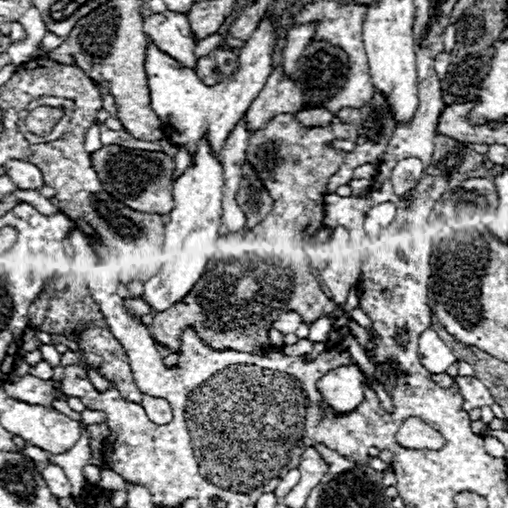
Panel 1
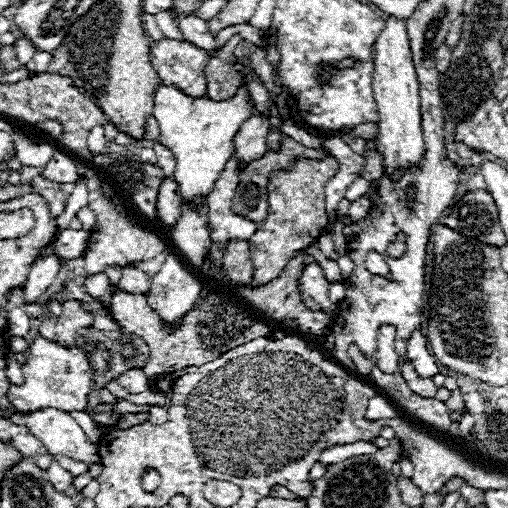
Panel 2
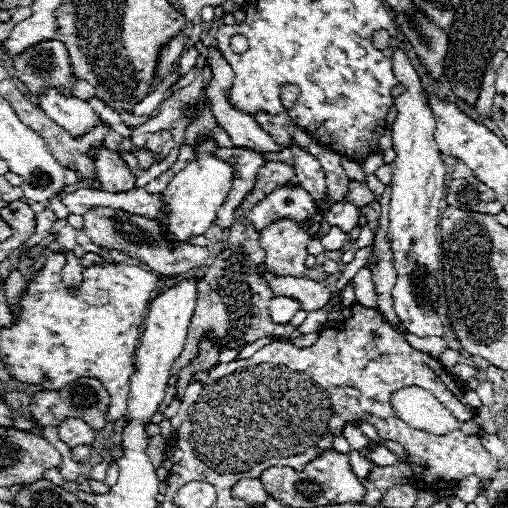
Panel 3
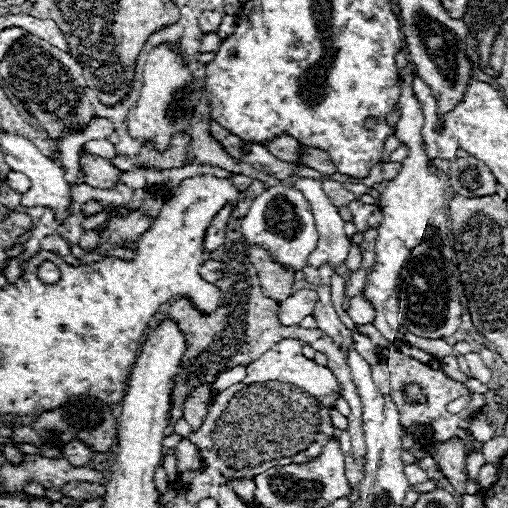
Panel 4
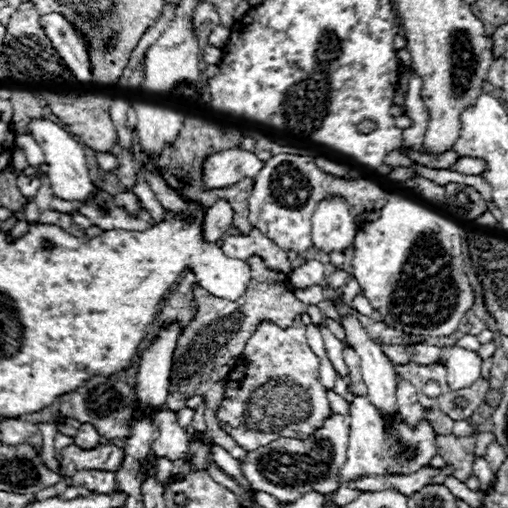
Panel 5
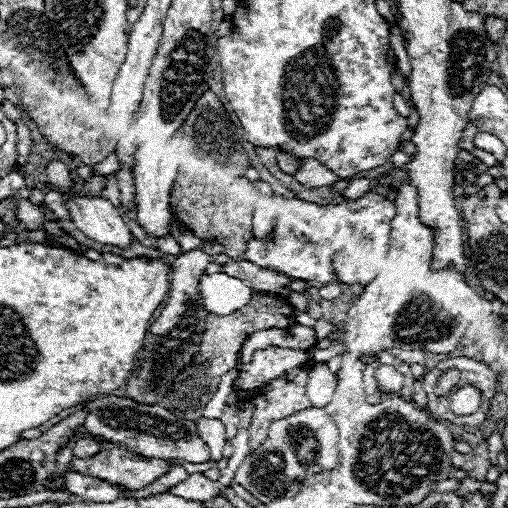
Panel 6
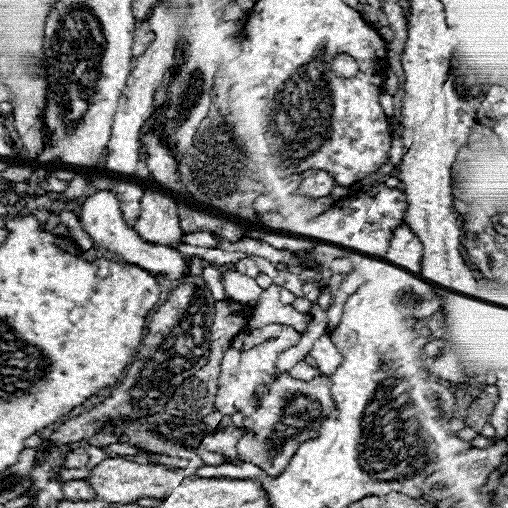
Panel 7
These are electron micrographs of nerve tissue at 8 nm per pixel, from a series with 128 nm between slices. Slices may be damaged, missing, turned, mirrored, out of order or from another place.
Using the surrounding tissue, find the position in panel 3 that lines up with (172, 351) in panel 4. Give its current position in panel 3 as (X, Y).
(174, 341)

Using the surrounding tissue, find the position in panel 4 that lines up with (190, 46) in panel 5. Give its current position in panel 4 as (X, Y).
(197, 29)

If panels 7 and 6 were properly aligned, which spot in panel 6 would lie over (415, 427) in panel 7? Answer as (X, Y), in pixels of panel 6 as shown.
(409, 451)

